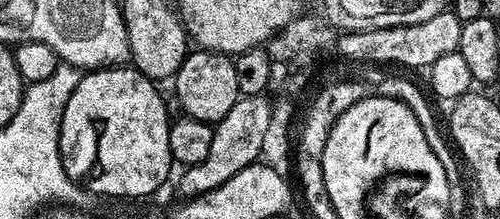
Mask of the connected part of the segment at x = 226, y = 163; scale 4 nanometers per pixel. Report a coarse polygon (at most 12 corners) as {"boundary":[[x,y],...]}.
{"boundary":[[239,96],[208,157],[178,178],[195,198],[259,161],[272,105]]}

